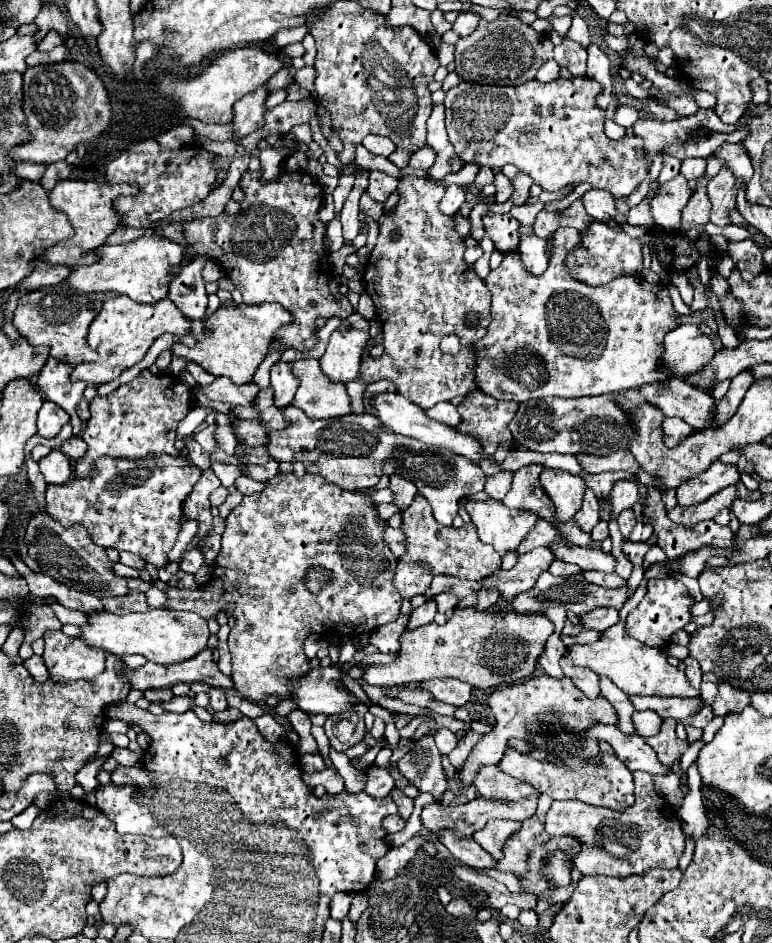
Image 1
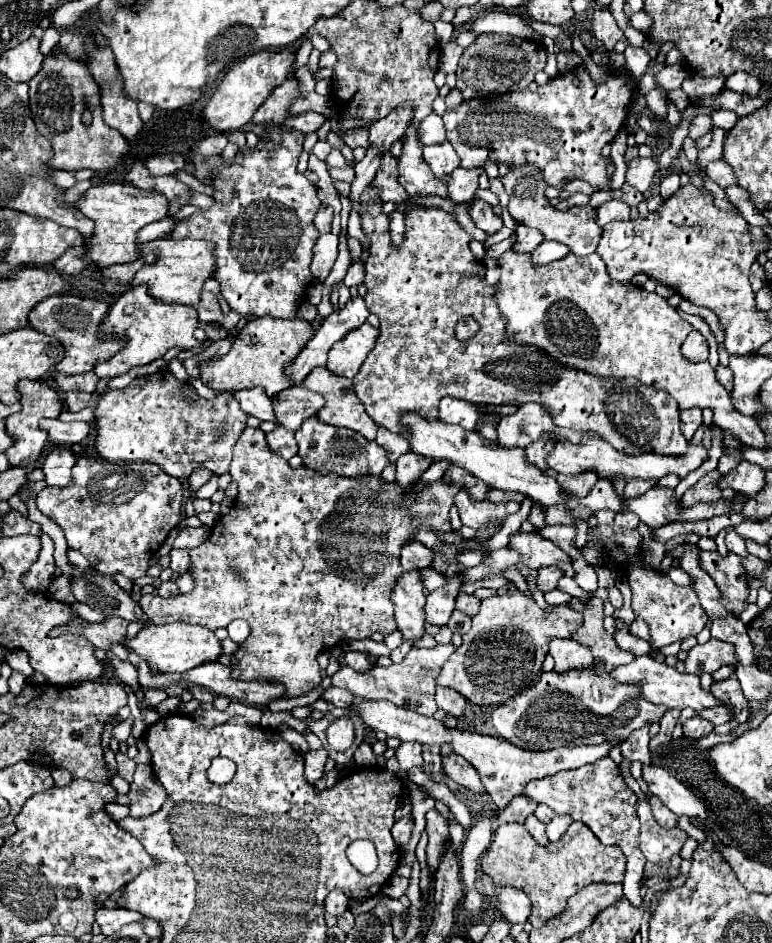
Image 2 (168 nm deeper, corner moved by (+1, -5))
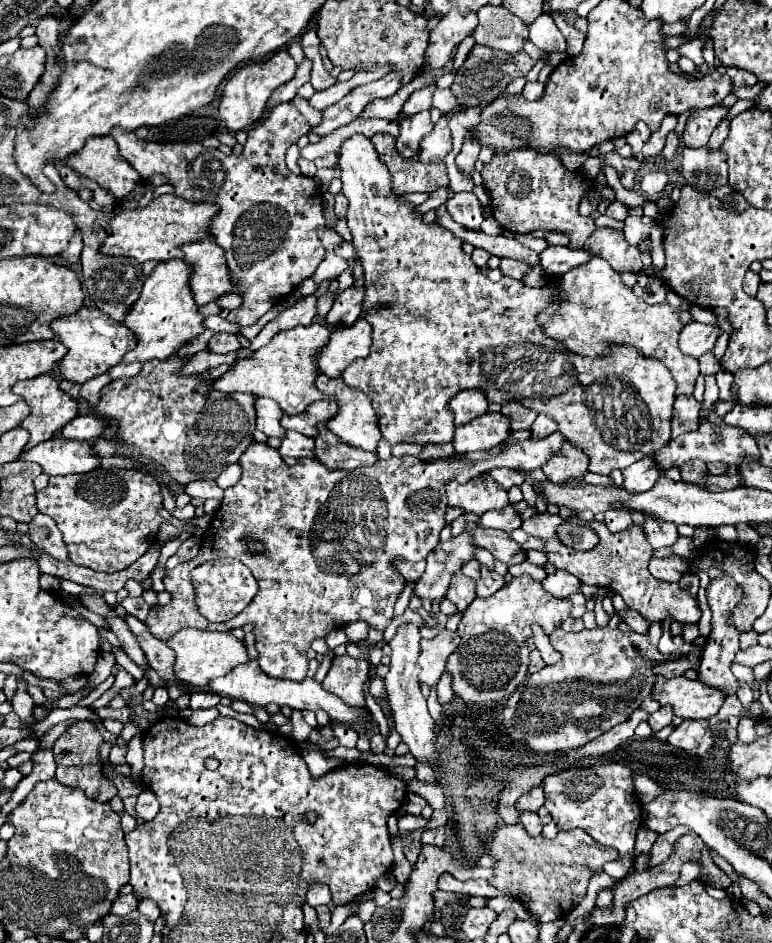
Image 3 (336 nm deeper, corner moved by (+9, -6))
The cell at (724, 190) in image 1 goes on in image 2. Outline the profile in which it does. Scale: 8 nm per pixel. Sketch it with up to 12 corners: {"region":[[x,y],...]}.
{"region":[[712,161],[706,167],[708,175],[722,189],[738,185],[728,163]]}

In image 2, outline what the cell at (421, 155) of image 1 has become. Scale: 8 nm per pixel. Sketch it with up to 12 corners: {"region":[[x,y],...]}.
{"region":[[448,141],[424,147],[424,161],[436,177],[452,173],[460,157]]}

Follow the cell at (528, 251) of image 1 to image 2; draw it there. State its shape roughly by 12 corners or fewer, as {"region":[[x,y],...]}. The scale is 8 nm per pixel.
{"region":[[542,241],[532,263],[546,265],[568,253],[564,243]]}

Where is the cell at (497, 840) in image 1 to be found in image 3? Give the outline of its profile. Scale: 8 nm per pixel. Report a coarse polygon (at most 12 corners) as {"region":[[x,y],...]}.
{"region":[[580,830],[496,832],[490,884],[550,922],[618,858]]}

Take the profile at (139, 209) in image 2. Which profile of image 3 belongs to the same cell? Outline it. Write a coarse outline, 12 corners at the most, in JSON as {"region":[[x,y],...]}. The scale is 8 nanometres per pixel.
{"region":[[174,194],[102,222],[104,254],[180,260],[210,236],[216,204]]}

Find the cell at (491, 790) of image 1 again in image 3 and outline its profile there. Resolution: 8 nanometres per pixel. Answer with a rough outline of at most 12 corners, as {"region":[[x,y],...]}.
{"region":[[416,624],[388,642],[394,726],[416,760],[438,758],[436,722],[418,682]]}

